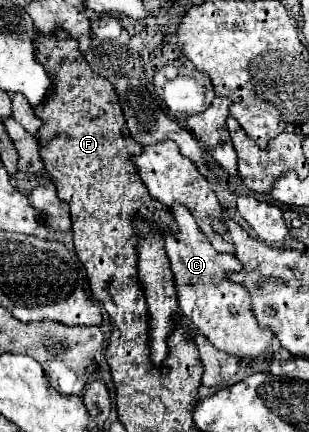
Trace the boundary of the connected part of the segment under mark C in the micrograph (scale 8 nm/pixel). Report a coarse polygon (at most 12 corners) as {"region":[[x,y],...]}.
{"region":[[186,207],[164,239],[182,315],[216,349],[248,361],[274,333]]}

